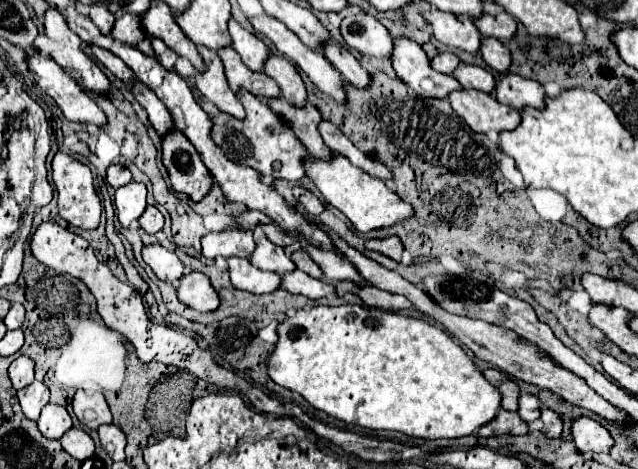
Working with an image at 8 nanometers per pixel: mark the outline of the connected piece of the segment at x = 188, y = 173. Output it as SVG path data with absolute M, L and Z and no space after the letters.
M168 133L162 141L162 159L170 173L174 191L186 193L192 201L200 201L208 195L214 179L200 161L196 147L184 137L184 133Z

